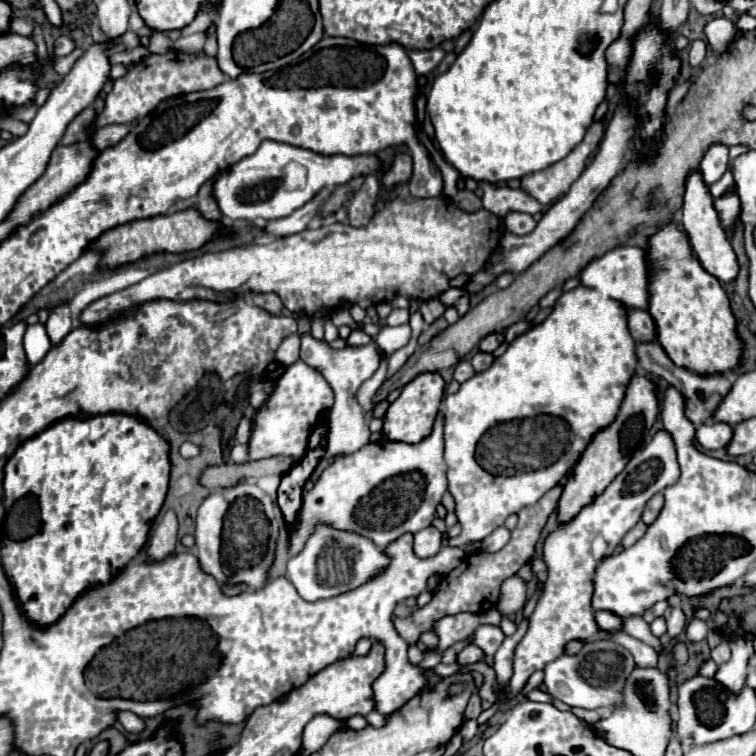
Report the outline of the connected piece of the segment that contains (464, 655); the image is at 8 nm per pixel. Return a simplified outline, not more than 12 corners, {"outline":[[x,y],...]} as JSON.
{"outline":[[468,644],[458,654],[458,664],[474,664],[484,660],[486,654]]}

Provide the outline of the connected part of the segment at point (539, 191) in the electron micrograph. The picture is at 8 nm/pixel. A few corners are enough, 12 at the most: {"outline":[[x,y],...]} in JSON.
{"outline":[[594,122],[584,140],[546,170],[522,178],[540,204],[562,198],[604,136]]}

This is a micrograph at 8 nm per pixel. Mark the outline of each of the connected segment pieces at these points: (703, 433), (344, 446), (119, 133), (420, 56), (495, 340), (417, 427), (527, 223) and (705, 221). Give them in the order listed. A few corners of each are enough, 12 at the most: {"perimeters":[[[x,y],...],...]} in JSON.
{"perimeters":[[[726,422],[702,424],[696,440],[706,450],[726,448],[734,428]],[[302,338],[302,362],[336,394],[326,450],[346,456],[370,442],[356,392],[380,366],[374,344],[332,350]],[[112,124],[96,130],[92,142],[98,150],[116,146],[130,128]],[[442,48],[408,52],[418,74],[428,74],[444,58]],[[490,334],[480,342],[480,352],[494,352],[504,334]],[[440,372],[418,374],[384,416],[386,438],[432,432],[444,396]],[[524,212],[504,216],[508,232],[530,234],[536,220]],[[700,172],[688,176],[682,224],[698,262],[722,284],[740,264]]]}

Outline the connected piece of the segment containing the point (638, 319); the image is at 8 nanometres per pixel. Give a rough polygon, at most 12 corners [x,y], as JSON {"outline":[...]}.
{"outline":[[628,310],[632,338],[640,344],[658,338],[654,318]]}

